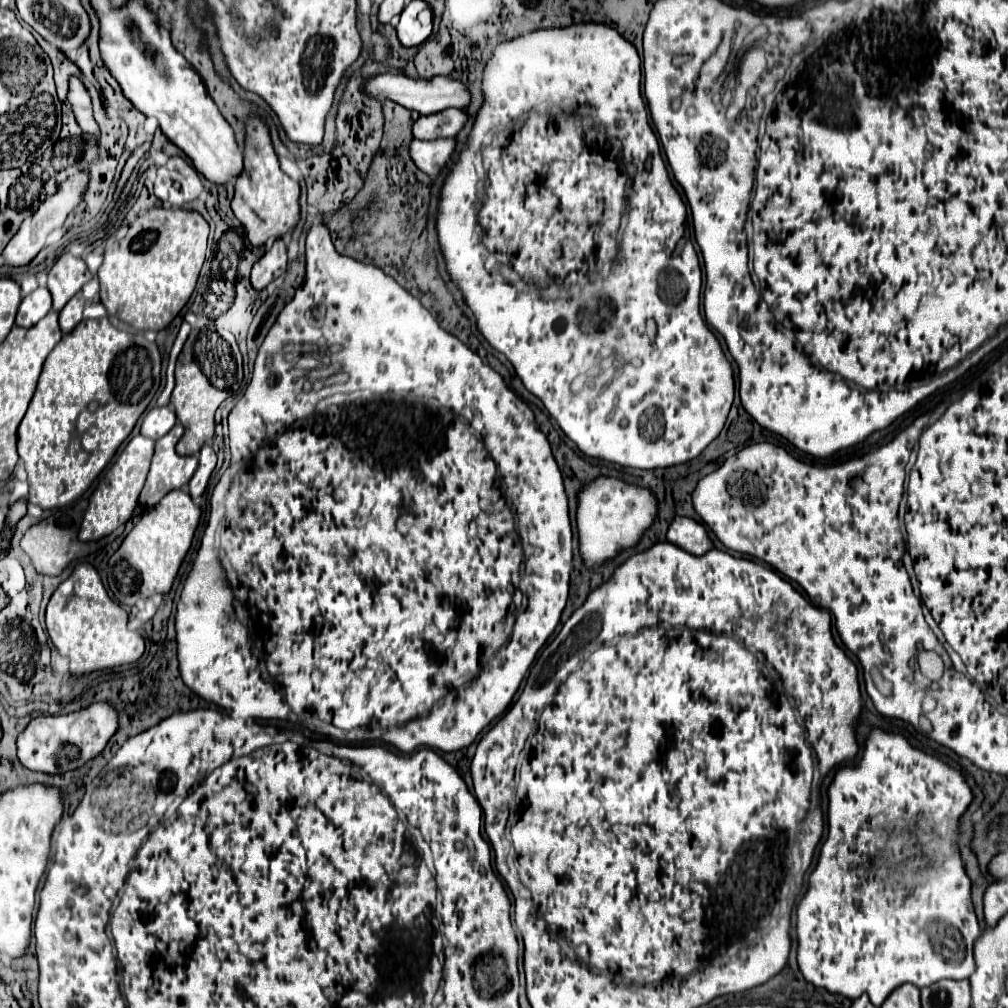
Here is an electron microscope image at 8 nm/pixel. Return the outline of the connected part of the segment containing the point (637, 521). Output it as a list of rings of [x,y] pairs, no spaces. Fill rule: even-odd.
[[[600,477],[594,483],[586,485],[578,499],[580,503],[576,523],[580,533],[580,553],[588,569],[594,569],[606,559],[616,557],[618,551],[636,545],[636,541],[656,517],[656,499],[650,489],[640,489],[636,485],[628,485],[610,477]]]

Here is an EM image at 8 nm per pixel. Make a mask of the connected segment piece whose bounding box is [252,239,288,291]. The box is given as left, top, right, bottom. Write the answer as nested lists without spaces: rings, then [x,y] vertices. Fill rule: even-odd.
[[[276,239],[274,245],[264,253],[264,257],[254,263],[252,269],[252,287],[256,291],[262,291],[268,283],[272,283],[280,273],[286,271],[288,265],[288,255],[282,239]]]

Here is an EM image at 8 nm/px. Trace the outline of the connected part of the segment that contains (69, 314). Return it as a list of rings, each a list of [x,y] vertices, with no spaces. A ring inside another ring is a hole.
[[[78,293],[60,311],[60,329],[62,329],[62,333],[70,333],[82,321],[82,309],[84,309],[84,299],[82,299],[82,293]]]

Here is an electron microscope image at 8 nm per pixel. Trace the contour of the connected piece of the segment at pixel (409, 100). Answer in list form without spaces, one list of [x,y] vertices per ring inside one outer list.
[[[380,73],[376,77],[372,77],[366,83],[366,91],[370,91],[370,95],[378,95],[378,99],[390,99],[394,103],[404,105],[406,109],[414,109],[422,115],[430,115],[430,113],[438,113],[442,109],[448,107],[466,107],[466,103],[470,103],[470,95],[466,95],[466,87],[462,87],[458,81],[452,79],[442,79],[442,77],[434,77],[434,79],[410,79],[406,75],[390,75],[390,73]]]

